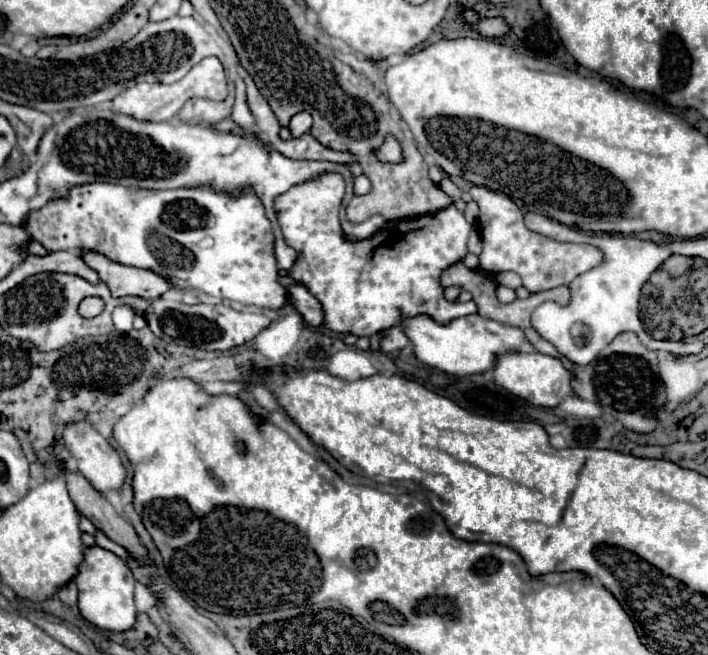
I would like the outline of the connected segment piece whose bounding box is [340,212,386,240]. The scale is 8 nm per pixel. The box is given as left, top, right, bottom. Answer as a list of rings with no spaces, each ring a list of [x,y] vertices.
[[[342,212],[340,216],[340,224],[342,224],[342,230],[346,234],[348,240],[366,240],[370,236],[374,236],[378,230],[382,230],[386,226],[386,220],[382,216],[374,216],[374,218],[368,218],[366,222],[362,224],[350,224]]]

